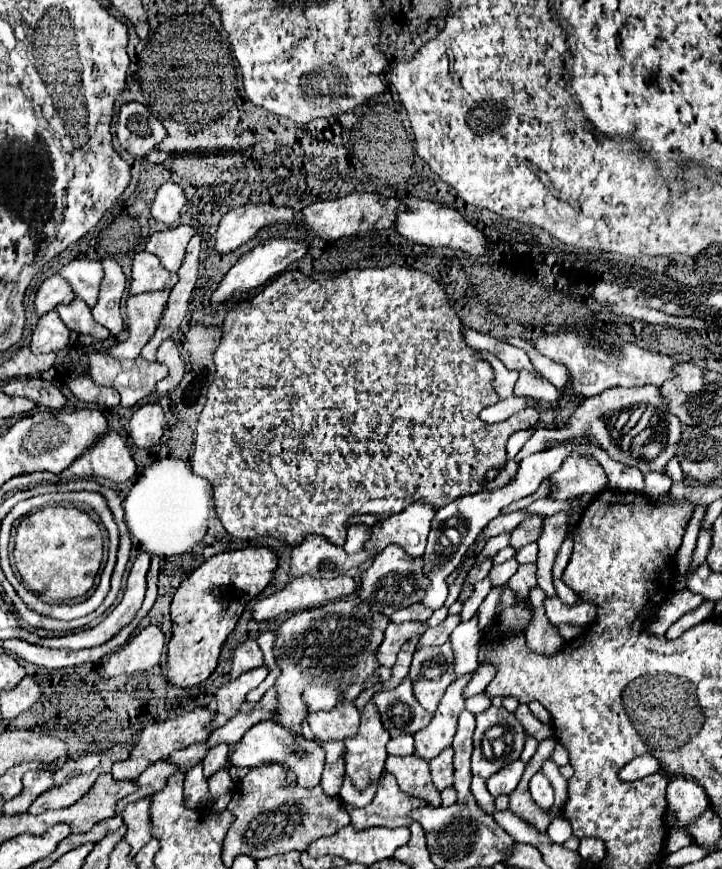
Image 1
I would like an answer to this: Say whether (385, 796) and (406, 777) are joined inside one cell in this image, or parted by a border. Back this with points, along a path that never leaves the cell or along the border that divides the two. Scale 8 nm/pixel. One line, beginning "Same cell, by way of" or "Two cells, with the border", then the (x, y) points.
Two cells, with the border (384, 773), (395, 776), (396, 783), (399, 785), (400, 791), (404, 792), (404, 795), (414, 799), (421, 799), (424, 801), (425, 806)

